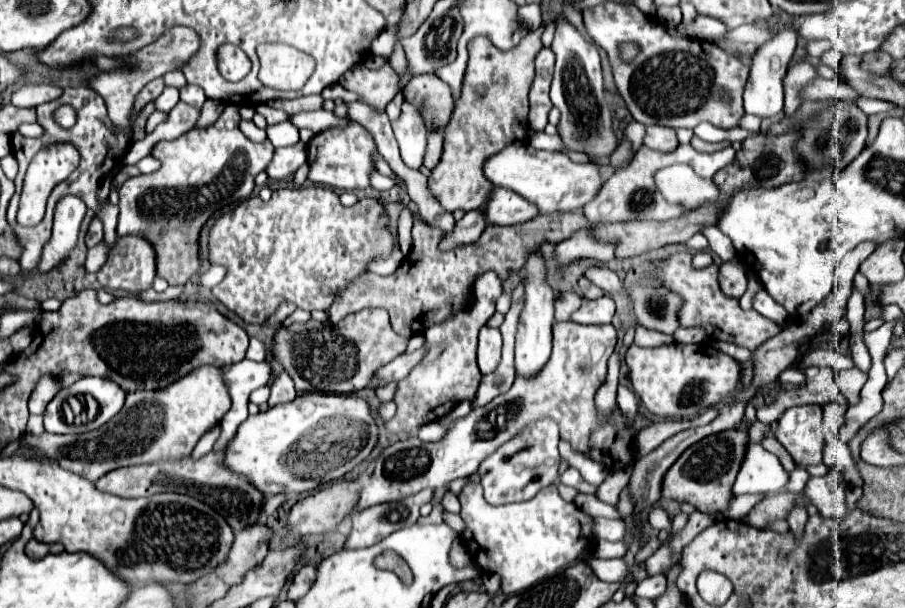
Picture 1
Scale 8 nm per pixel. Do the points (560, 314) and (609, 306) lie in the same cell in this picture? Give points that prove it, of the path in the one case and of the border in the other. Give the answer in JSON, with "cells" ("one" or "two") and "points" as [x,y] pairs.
{"cells":"two","points":[[570,320],[571,315],[575,311],[577,311],[579,307],[581,307],[584,300]]}

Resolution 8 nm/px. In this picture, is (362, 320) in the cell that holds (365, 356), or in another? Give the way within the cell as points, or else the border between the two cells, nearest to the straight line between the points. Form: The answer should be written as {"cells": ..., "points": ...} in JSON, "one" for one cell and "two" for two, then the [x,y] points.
{"cells":"one","points":[[369,338]]}

